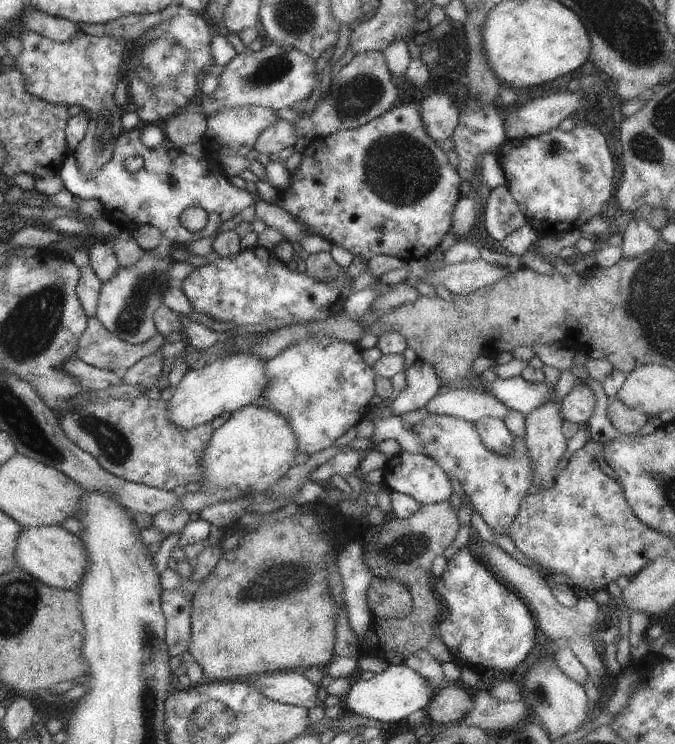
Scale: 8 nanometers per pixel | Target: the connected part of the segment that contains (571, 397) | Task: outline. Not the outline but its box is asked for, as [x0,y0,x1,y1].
[561,382,595,428]

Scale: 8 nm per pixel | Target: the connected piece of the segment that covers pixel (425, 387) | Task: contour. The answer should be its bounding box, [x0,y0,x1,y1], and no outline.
[389,361,443,418]

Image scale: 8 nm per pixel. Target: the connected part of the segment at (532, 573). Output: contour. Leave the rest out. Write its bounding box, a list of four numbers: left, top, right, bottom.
[482,542,609,686]

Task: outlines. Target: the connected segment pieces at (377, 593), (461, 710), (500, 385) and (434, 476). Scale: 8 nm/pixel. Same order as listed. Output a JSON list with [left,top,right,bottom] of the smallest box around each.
[[367,577,413,619],[426,686,473,726],[479,376,554,416],[383,452,452,506]]

